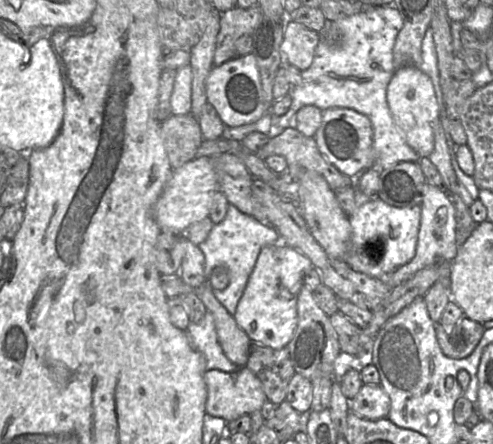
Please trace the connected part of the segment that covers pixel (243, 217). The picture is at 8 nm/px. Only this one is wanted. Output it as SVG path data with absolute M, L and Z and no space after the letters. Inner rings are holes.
M229 204L225 218L214 225L207 239L198 245L205 256L204 276L207 282L215 267L224 266L229 271L228 286L224 290L213 290L213 292L230 314L235 314L261 249L265 246L279 244L281 241L279 233L272 225L262 224Z

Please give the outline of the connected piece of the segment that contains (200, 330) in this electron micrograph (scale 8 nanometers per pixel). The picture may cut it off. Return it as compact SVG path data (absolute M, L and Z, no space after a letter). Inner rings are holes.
M206 311L201 321L197 323L190 322L185 332L190 334L194 349L204 355L207 370L217 369L224 372L234 372L241 368L224 353L211 312Z

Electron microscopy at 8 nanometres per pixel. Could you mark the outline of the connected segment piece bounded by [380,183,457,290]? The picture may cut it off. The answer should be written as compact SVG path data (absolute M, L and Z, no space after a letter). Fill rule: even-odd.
M426 183L424 186L424 198L420 207L421 221L415 256L404 266L380 278L391 290L410 279L417 271L427 268L439 260L452 262L457 255L455 207L444 189L439 189Z

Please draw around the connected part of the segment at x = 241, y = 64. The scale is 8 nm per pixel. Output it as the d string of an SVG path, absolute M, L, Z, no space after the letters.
M253 54L213 66L206 80L207 102L216 110L225 126L237 127L258 121L266 112L259 69Z

